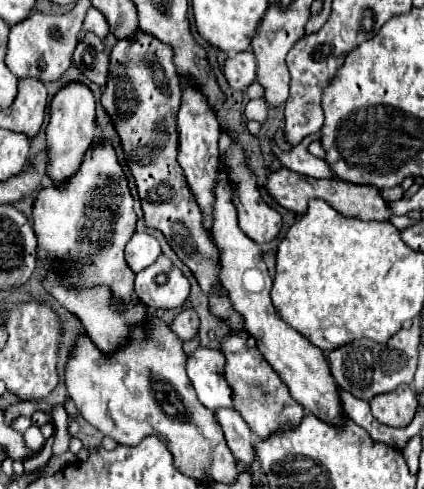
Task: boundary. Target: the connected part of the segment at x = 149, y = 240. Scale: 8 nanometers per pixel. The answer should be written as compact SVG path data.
M135 233L125 247L125 263L129 269L139 273L141 269L149 267L161 255L161 247L155 237L147 233Z

